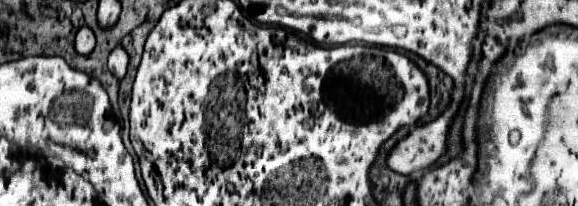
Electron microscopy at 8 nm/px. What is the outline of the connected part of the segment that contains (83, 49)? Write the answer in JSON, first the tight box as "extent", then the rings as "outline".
{"extent":[76,25,96,55],"outline":[[[82,25],[80,31],[76,33],[76,51],[80,55],[88,55],[96,45],[96,37],[94,37],[94,31],[88,27],[88,25]]]}

